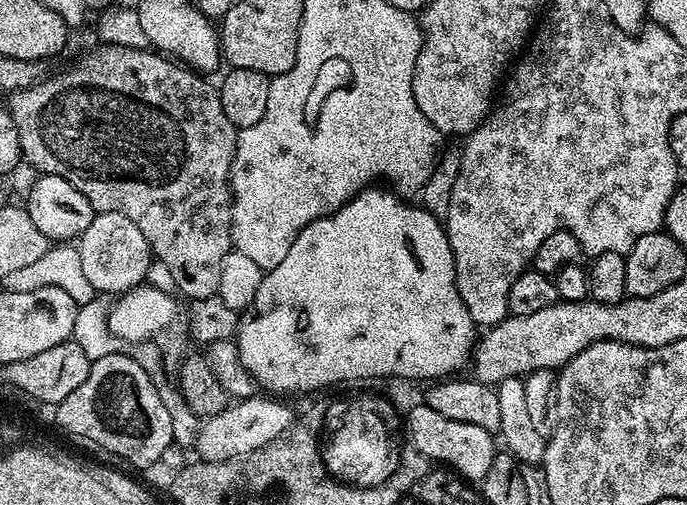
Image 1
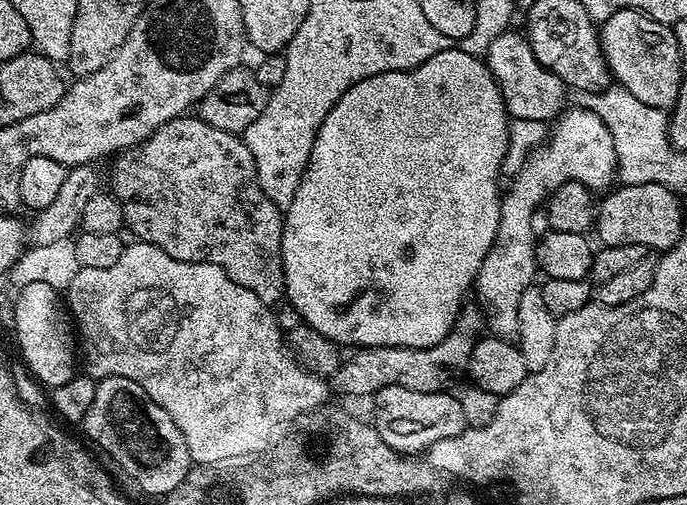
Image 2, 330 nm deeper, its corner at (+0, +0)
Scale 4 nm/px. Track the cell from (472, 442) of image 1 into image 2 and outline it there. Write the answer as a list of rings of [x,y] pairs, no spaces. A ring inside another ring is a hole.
[[[386,386],[378,390],[374,397],[372,412],[376,415],[374,427],[386,442],[396,452],[405,454],[427,453],[434,442],[442,442],[444,438],[454,438],[465,430],[464,415],[460,405],[459,395],[451,391],[423,392],[422,390],[406,390],[406,386]]]

